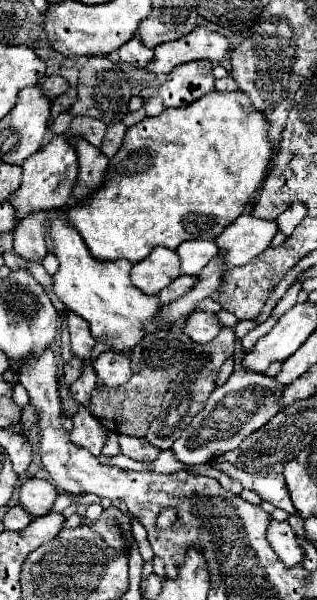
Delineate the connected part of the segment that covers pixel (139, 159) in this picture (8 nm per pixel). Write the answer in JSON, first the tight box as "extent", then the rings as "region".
{"extent":[68,90,274,264],"region":[[[212,90],[184,108],[166,108],[160,116],[144,118],[128,128],[122,148],[110,160],[102,188],[68,212],[70,224],[82,234],[92,256],[98,260],[126,258],[134,264],[144,260],[154,246],[174,250],[182,242],[196,238],[196,234],[218,236],[224,226],[248,212],[250,196],[262,188],[274,154],[266,114],[252,108],[248,94],[242,90]]]}

